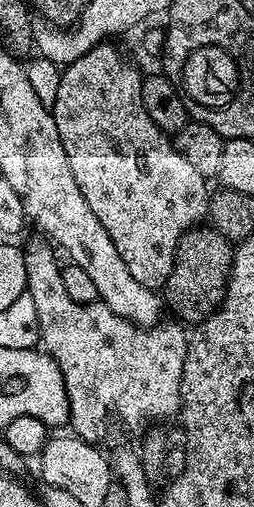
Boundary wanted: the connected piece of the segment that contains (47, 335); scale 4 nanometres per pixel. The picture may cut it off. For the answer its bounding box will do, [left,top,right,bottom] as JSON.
[23,239,189,445]

